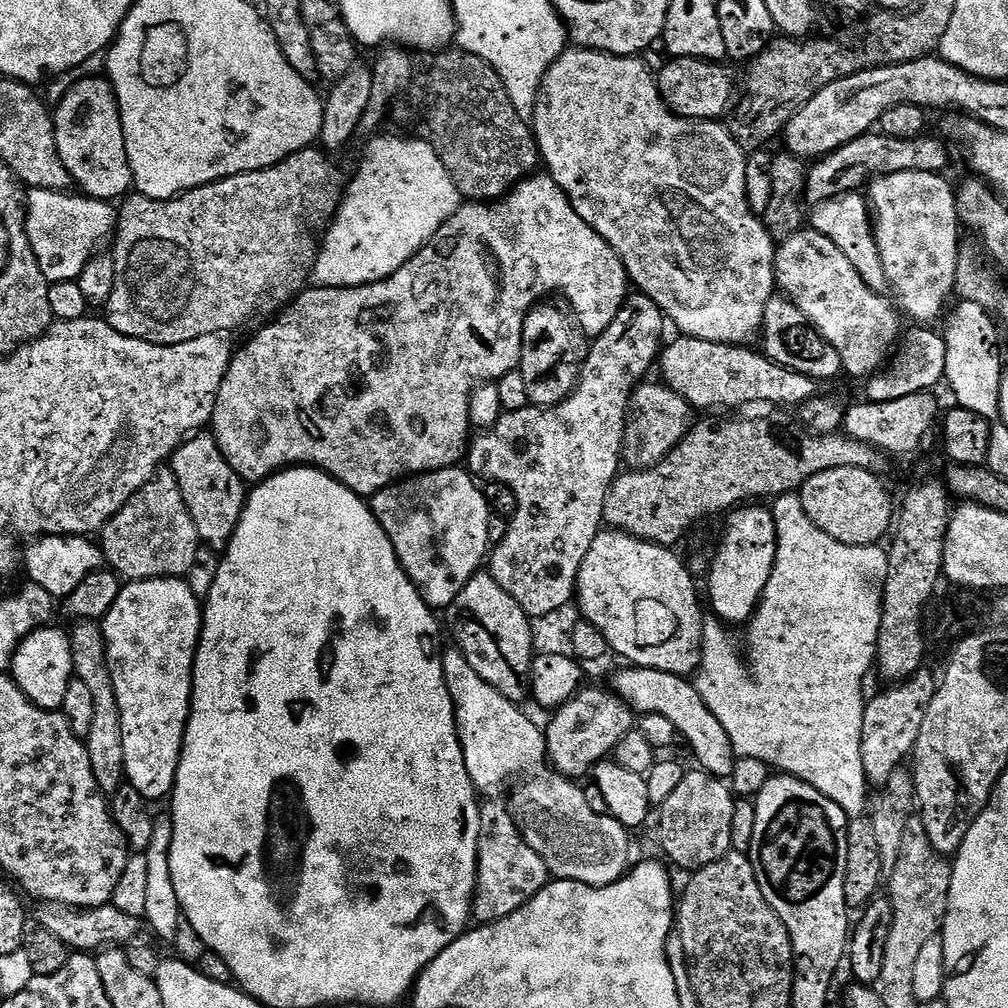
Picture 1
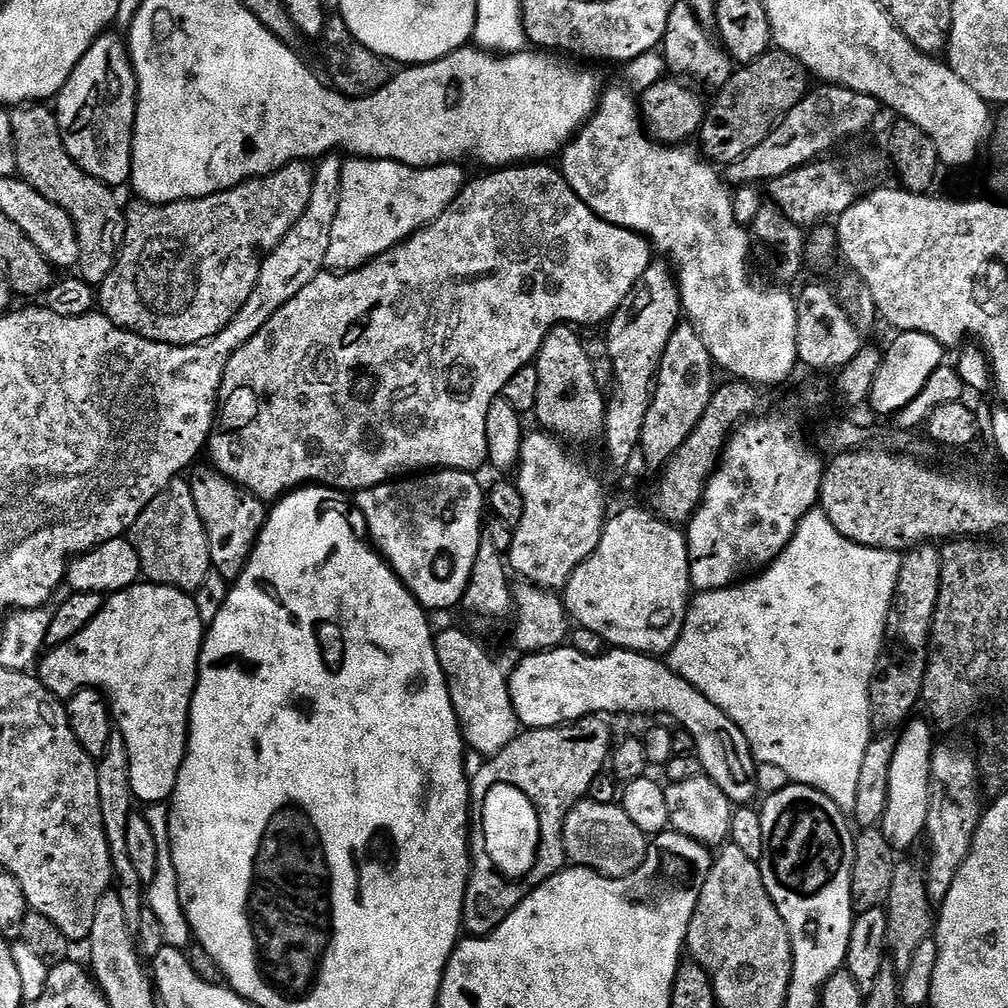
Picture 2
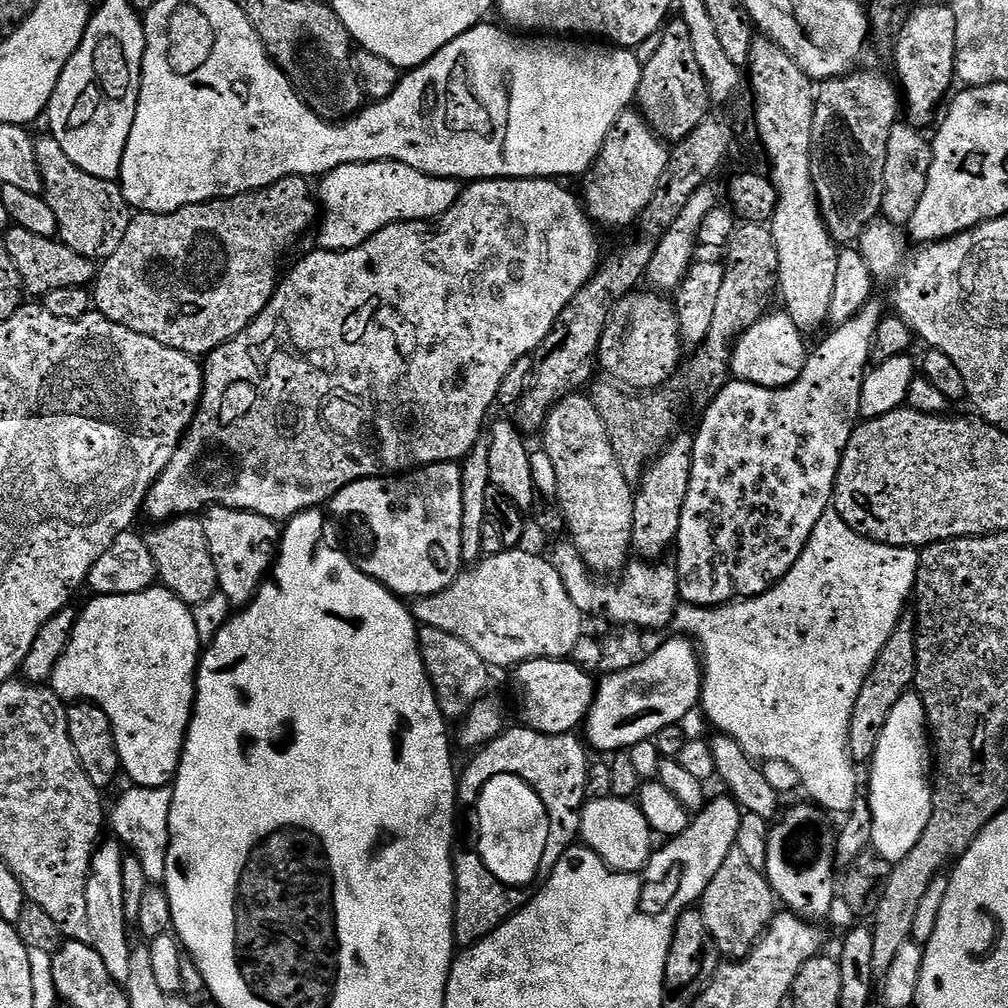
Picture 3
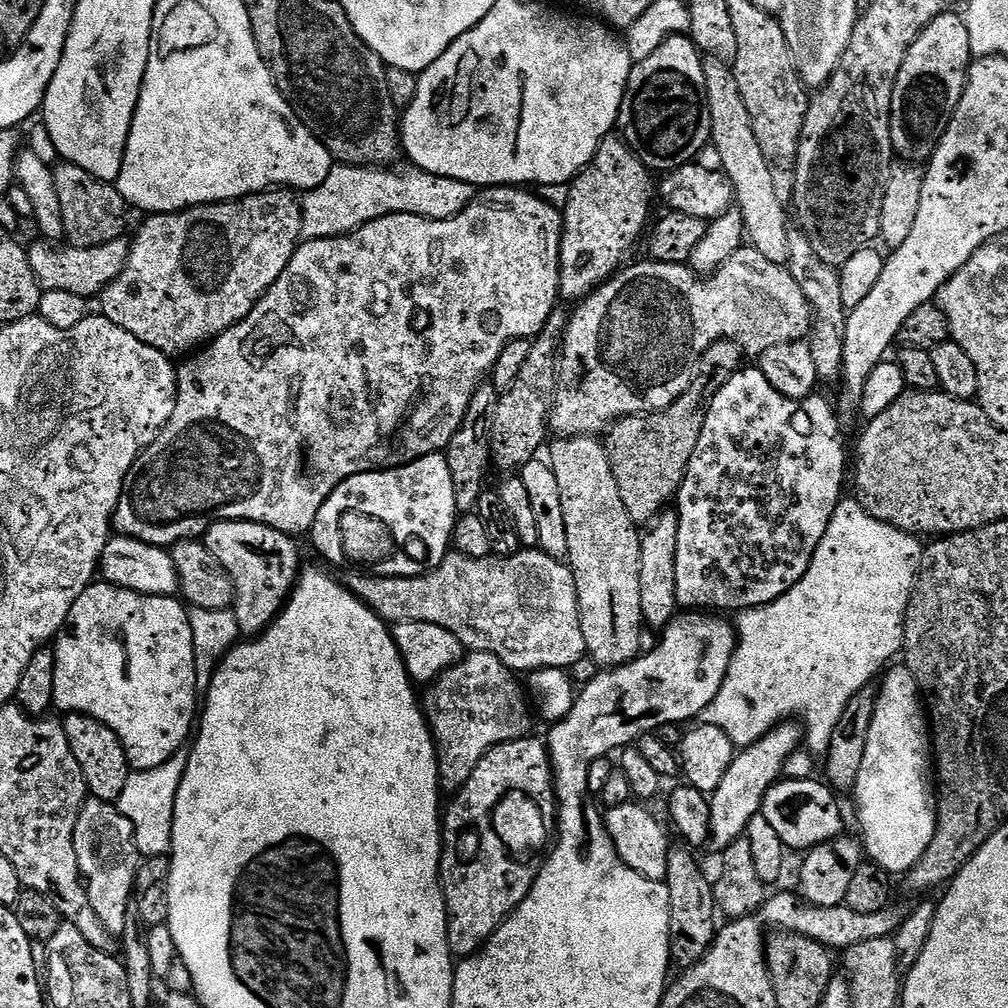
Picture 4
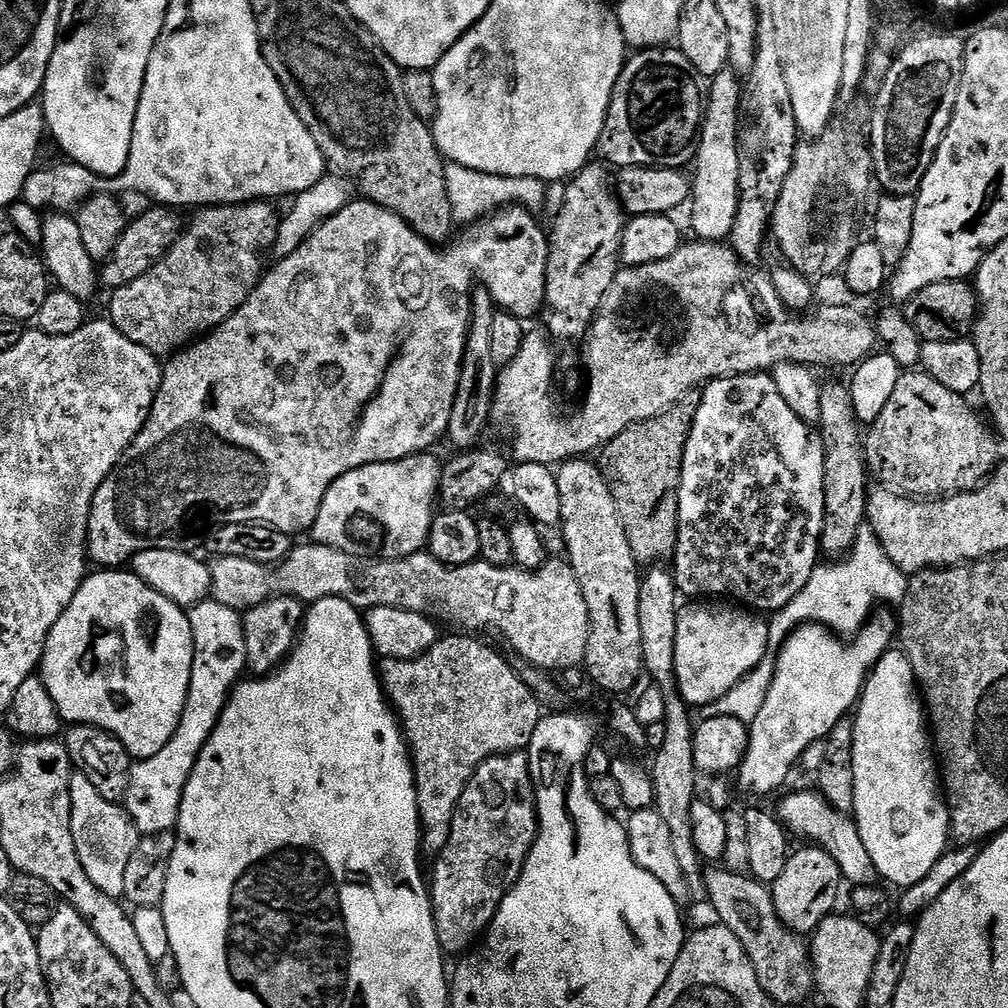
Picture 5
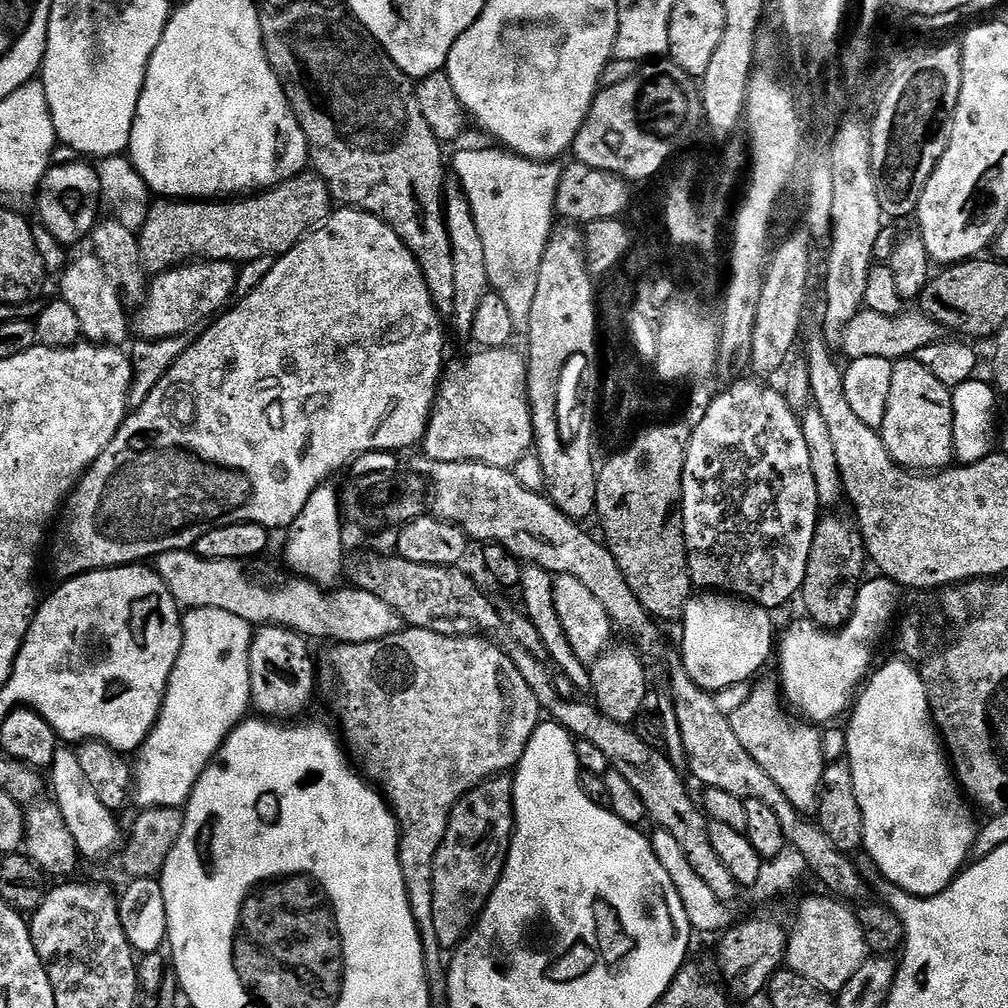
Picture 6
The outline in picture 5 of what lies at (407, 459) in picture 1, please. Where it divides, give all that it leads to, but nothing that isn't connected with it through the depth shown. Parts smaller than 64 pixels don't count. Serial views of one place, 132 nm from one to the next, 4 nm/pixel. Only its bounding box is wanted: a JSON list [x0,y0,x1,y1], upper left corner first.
[88,198,549,570]

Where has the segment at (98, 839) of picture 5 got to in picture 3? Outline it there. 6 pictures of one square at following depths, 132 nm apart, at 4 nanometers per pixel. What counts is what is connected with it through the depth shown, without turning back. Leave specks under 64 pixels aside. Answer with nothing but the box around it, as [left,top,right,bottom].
[86,839,133,986]

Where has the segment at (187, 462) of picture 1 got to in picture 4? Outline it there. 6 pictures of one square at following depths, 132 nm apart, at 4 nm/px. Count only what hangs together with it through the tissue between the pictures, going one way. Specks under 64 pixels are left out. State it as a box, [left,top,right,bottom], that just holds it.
[202,520,302,637]

